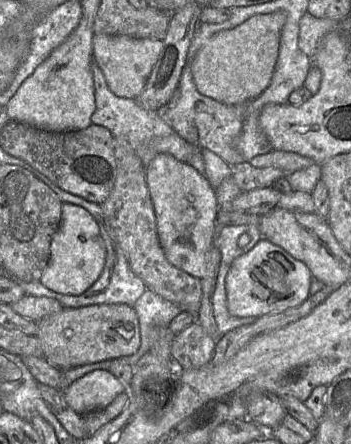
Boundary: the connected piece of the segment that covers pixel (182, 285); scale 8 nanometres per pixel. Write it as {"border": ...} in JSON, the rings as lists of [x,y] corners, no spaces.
{"border":[[[114,138],[114,152],[117,163],[116,177],[107,199],[101,204],[110,233],[125,254],[134,274],[145,284],[146,290],[192,313],[197,320],[202,298],[202,283],[171,265],[160,245],[154,206],[146,179],[146,166],[134,148],[125,139]]]}

